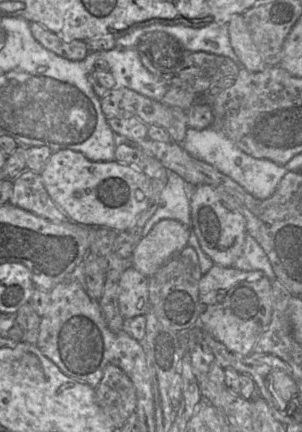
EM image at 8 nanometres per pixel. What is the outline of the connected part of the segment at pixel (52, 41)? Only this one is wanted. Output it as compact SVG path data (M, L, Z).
M29 22L32 36L45 49L71 61L82 61L91 52L83 40L64 40L41 24Z

